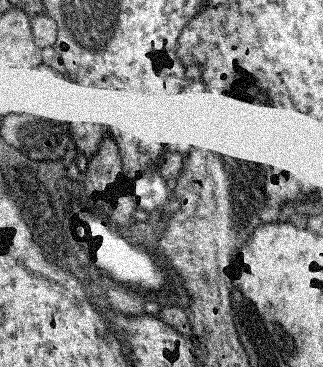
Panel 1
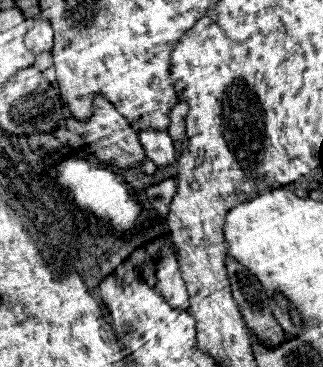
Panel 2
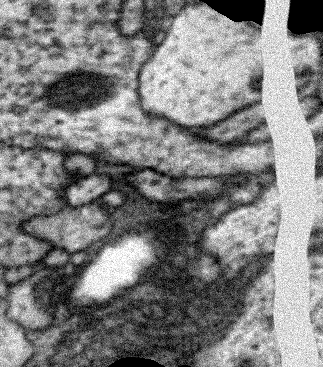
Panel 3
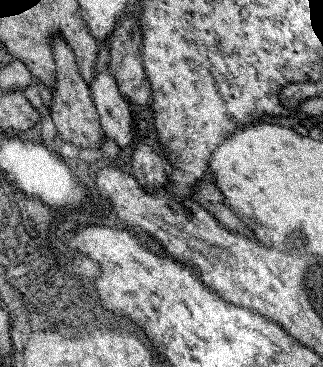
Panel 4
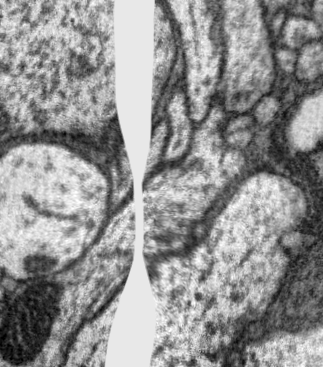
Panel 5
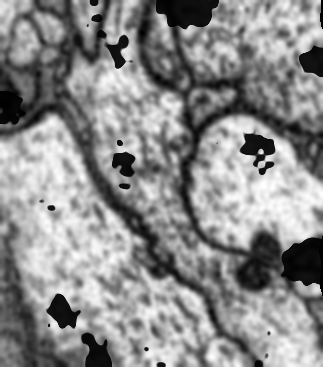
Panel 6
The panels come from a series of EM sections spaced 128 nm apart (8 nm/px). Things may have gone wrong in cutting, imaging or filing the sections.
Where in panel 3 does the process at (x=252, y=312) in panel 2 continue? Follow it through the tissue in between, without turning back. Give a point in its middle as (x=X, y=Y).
(x=230, y=130)

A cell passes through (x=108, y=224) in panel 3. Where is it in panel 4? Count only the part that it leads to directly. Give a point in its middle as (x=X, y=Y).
(x=76, y=118)

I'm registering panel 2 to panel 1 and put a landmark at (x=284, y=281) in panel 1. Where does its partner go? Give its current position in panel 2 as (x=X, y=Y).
(x=293, y=259)

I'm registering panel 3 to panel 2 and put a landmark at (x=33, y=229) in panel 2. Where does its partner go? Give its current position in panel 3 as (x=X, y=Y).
(x=170, y=327)

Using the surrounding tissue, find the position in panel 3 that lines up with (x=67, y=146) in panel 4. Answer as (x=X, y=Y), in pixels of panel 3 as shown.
(x=75, y=255)

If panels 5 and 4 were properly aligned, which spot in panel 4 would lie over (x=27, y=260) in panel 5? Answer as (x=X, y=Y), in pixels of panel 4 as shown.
(x=303, y=223)

